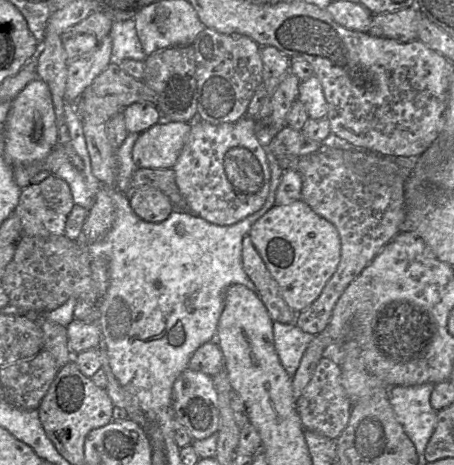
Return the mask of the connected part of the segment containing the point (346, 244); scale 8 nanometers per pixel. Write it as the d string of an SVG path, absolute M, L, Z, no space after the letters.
M323 145L319 150L304 156L275 155L283 170L294 170L302 178L301 199L317 214L331 222L341 240L341 259L320 296L305 310L297 313L295 324L304 332L318 335L329 324L332 311L348 285L368 266L376 255L401 231L405 217L405 184L413 170L416 158L383 156L364 149L343 149Z

